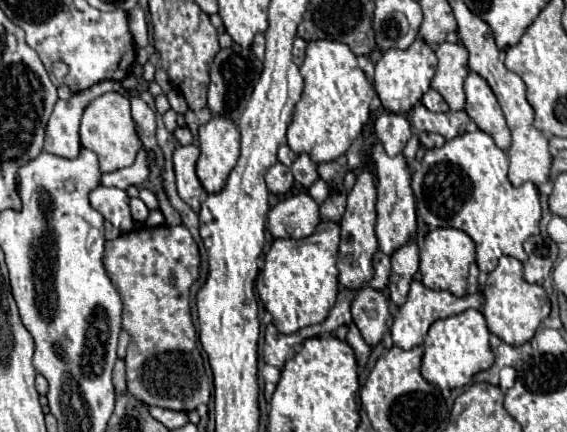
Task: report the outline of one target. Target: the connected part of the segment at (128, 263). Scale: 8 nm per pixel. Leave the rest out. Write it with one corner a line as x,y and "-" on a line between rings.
141,226
105,242
103,264
123,302
123,330
127,330
131,336
125,356
127,390
131,396
149,406
161,406
179,412
191,412
199,404
207,404
211,398
211,384
205,374
201,352
197,350
197,332
191,322
189,306
189,292
193,282
199,278
201,266
199,248
191,232
185,226

